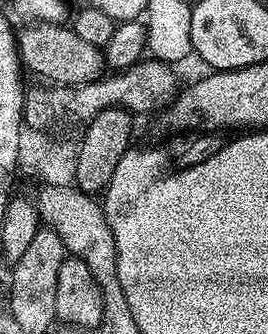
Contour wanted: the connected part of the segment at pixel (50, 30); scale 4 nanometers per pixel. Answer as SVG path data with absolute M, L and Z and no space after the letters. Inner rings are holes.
M39 22L37 24L23 25L23 30L17 31L18 56L22 60L22 65L27 71L39 74L40 79L50 84L59 86L78 86L86 82L96 81L103 77L107 69L106 60L103 51L99 47L88 44L83 37L78 36L76 32L66 24L55 24L53 22Z

